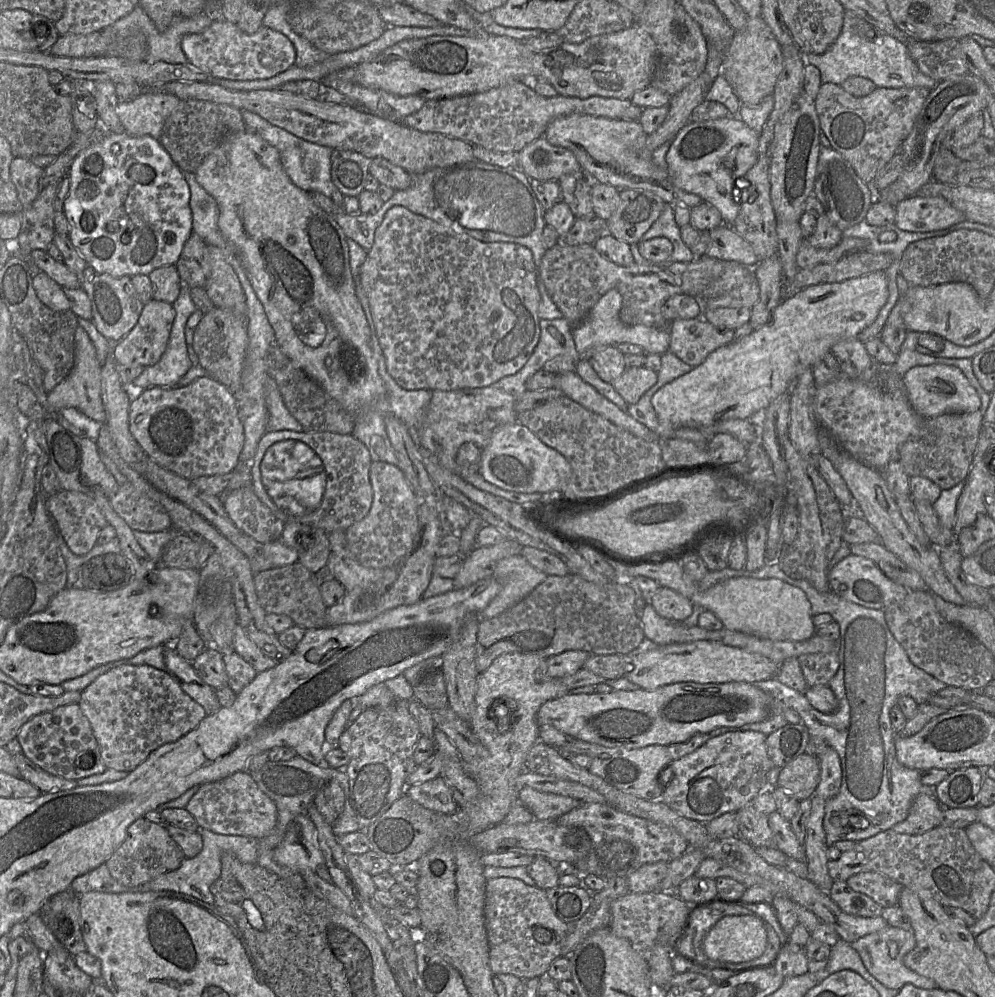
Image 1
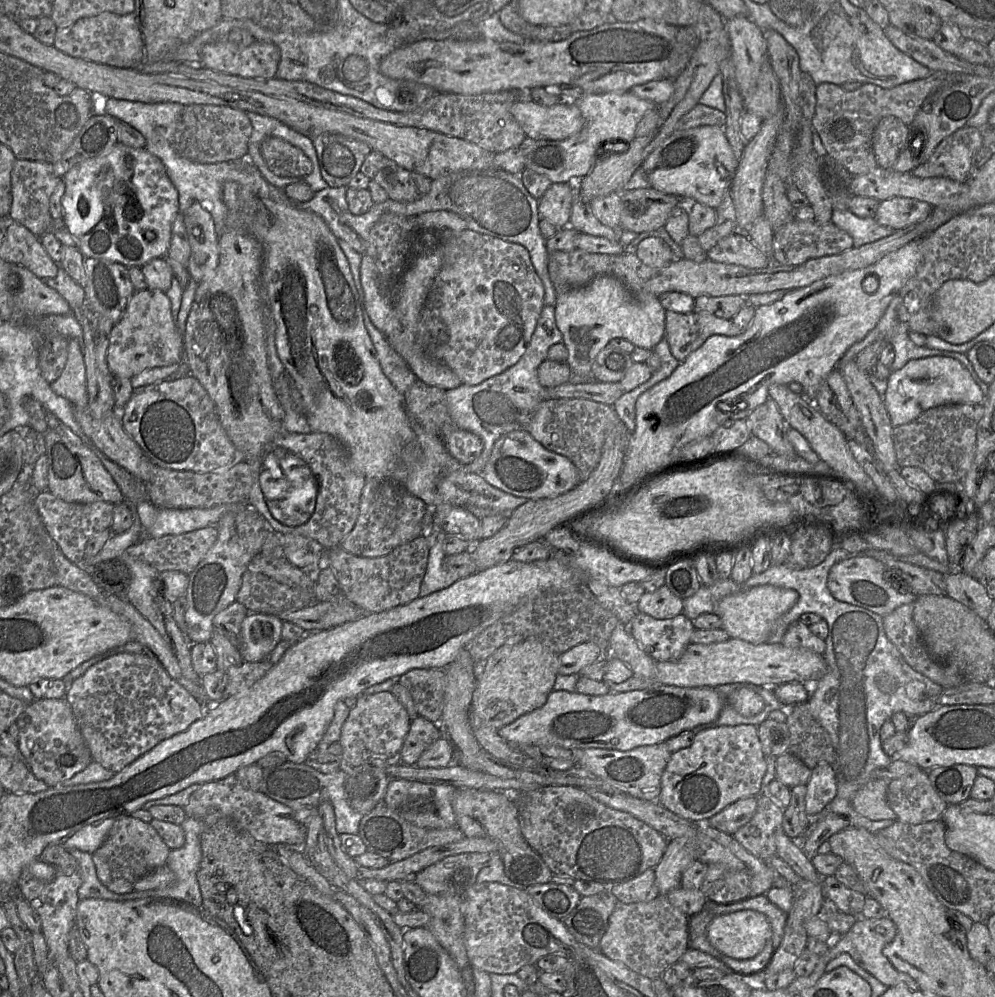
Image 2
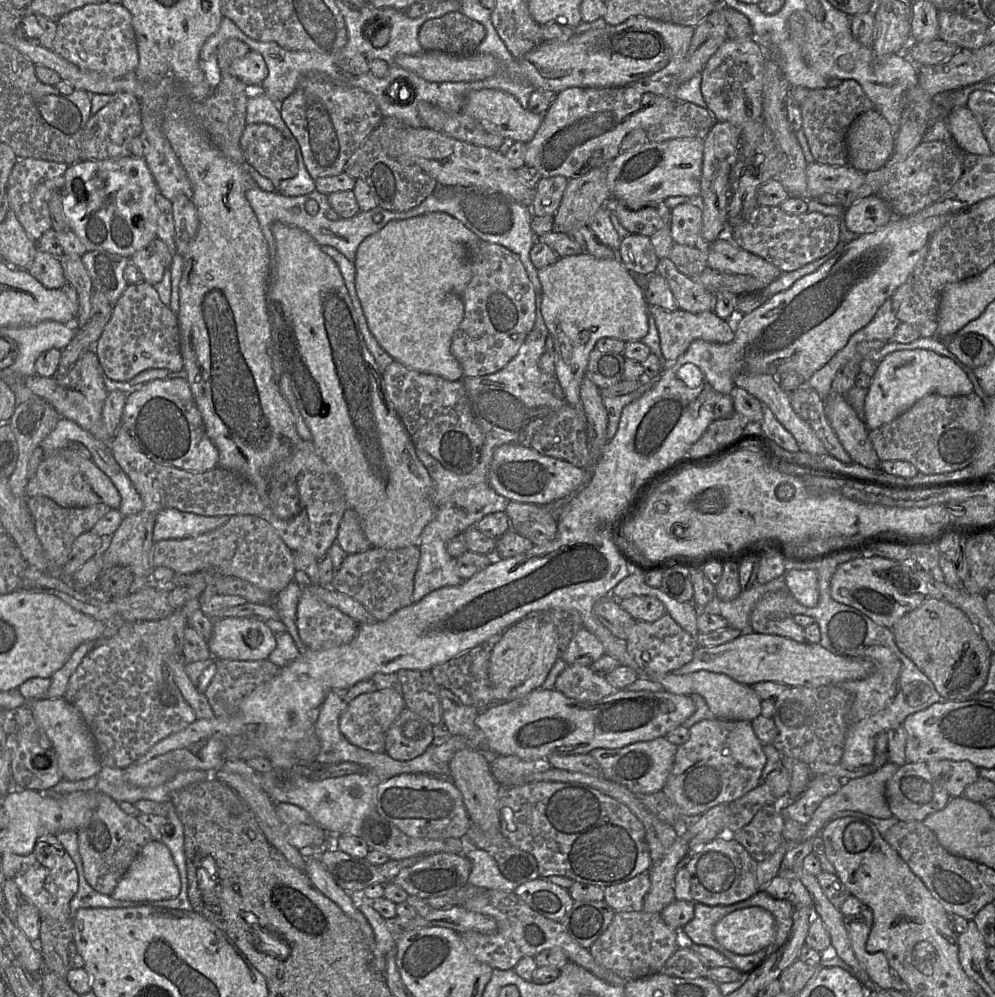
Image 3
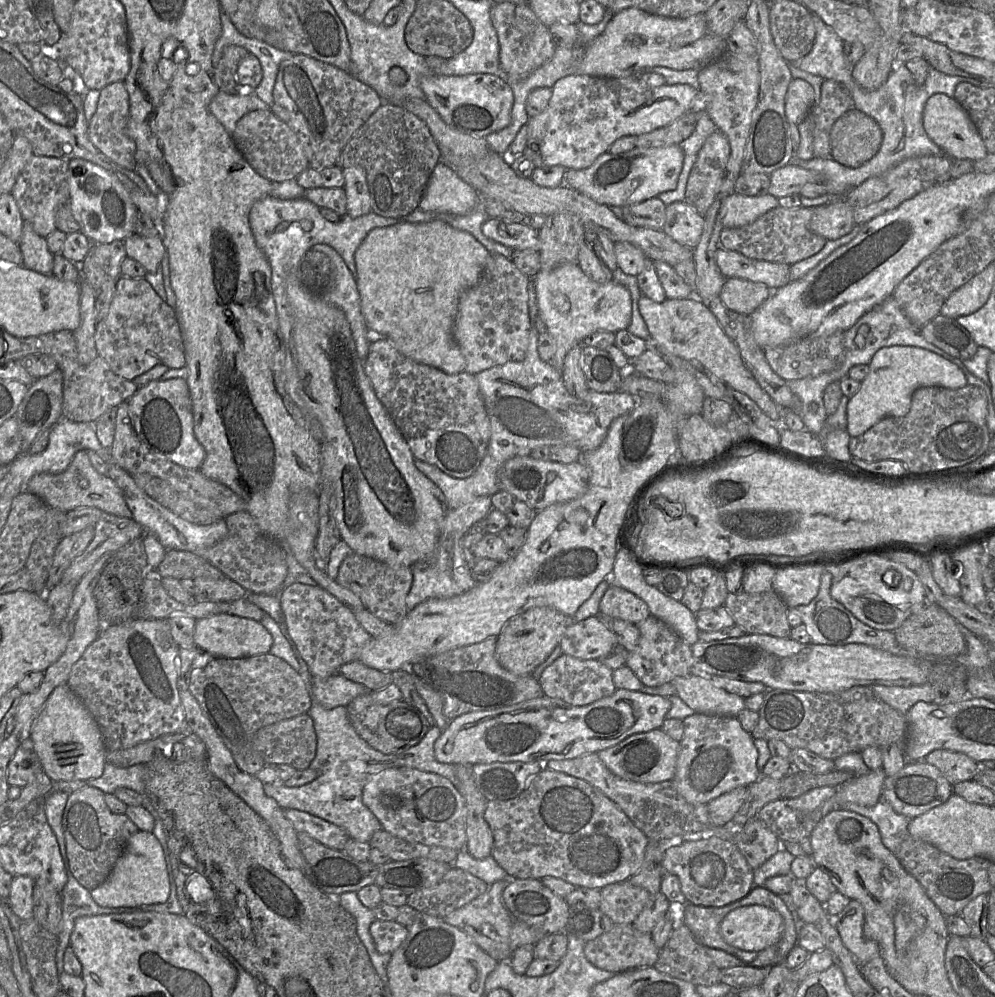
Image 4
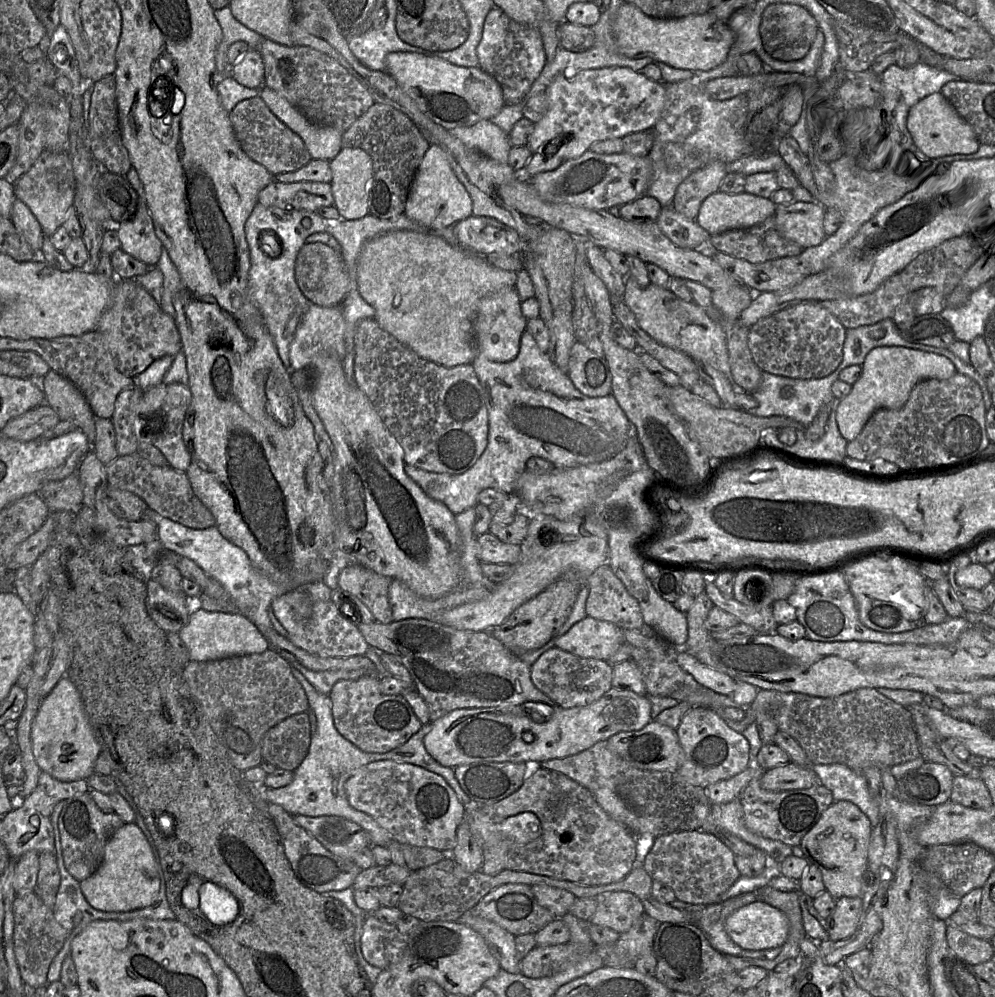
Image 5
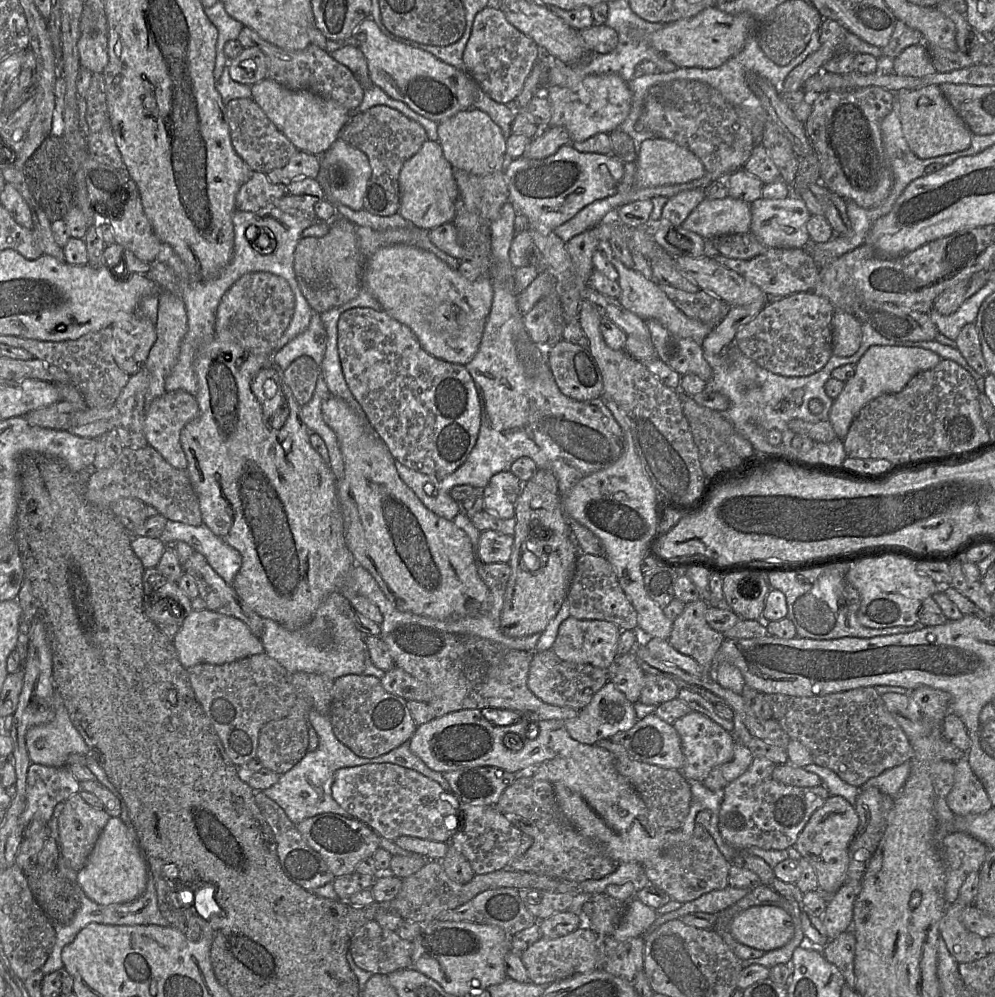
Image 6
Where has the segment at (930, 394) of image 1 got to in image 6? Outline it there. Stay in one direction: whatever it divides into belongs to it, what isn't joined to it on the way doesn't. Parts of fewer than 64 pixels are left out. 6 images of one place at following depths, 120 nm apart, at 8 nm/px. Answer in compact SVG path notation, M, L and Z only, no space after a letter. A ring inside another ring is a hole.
M871 346L855 365L855 374L847 382L839 396L833 400L828 421L837 438L844 440L853 419L871 400L883 394L895 394L904 389L918 373L934 368L941 357L927 349L903 346Z

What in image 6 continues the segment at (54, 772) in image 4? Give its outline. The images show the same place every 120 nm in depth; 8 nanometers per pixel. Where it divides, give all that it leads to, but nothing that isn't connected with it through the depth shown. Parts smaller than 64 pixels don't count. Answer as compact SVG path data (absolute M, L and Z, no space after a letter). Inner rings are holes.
M56 690L54 708L55 717L51 722L33 726L27 731L26 743L31 763L62 767L67 766L71 754L89 755L91 752Z

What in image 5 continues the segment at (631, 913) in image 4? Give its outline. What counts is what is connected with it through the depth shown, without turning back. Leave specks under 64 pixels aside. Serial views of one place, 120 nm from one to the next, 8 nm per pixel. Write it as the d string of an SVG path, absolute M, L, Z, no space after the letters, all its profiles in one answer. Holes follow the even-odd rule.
M628 891L603 892L596 897L597 909L589 923L611 928L622 934L644 913L641 900Z

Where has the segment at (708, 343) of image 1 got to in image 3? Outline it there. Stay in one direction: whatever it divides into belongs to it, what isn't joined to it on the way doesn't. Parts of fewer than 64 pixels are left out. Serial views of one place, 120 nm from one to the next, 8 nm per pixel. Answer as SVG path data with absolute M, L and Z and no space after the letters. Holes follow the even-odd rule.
M648 305L648 311L655 321L659 333L661 351L668 362L674 362L682 356L695 340L727 344L735 337L733 322L723 320L713 311L691 313L680 308L675 311L669 311L656 305Z

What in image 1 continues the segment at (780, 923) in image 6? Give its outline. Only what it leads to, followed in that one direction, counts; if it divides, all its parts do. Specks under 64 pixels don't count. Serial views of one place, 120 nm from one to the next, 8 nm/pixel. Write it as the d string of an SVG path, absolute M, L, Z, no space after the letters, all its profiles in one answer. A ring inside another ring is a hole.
M755 915L726 916L705 936L702 950L713 961L748 962L764 953L767 935L764 922Z

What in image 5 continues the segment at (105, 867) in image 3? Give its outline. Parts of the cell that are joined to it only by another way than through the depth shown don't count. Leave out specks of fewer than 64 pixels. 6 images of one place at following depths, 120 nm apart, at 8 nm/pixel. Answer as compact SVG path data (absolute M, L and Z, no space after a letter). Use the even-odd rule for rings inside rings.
M88 792L65 800L58 827L64 864L71 876L79 882L92 876L103 861L107 842L123 824L116 813L104 813Z

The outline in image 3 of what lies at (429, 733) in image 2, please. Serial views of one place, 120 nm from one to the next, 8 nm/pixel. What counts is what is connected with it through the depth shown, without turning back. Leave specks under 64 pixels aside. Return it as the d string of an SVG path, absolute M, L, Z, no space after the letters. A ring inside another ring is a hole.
M405 707L386 732L384 753L394 760L412 760L435 740L433 725Z

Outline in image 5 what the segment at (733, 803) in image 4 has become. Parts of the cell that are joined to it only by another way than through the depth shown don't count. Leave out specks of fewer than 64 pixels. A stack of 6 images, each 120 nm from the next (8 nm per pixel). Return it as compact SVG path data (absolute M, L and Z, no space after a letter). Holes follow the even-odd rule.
M751 761L750 765L741 773L725 780L721 780L707 786L705 789L708 800L711 804L726 804L739 798L742 790L750 780L756 775L756 771L761 768L756 761Z

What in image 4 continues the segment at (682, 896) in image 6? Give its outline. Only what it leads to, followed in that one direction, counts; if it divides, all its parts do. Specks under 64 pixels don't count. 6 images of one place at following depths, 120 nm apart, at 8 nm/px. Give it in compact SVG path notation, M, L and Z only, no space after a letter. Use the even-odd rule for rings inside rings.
M717 836L679 839L666 845L664 873L677 876L687 903L704 907L722 907L747 896L754 887L754 870L736 844Z

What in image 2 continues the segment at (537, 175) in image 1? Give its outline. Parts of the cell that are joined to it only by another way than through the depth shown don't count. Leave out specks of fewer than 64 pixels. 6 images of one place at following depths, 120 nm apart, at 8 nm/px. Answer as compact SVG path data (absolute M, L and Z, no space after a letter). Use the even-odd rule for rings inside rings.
M630 91L586 94L573 99L573 102L579 108L585 121L585 124L579 133L564 140L526 139L525 144L520 146L523 149L525 168L546 176L552 183L577 182L588 175L599 158L603 144L607 141L622 140L627 144L628 148L635 138L635 130L638 122L646 112L658 107L655 103L639 98Z

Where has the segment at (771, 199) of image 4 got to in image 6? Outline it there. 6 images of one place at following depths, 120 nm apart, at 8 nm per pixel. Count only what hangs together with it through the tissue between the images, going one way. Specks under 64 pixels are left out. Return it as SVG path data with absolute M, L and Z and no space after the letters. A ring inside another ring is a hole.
M726 197L704 199L686 218L681 226L695 232L705 240L750 231L750 203Z

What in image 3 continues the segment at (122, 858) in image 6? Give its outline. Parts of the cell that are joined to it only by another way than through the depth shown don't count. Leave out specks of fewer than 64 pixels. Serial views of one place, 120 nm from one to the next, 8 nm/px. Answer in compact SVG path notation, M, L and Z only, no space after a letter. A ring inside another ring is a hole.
M151 840L141 850L111 893L116 900L157 901L175 898L181 889L179 871L165 844Z

